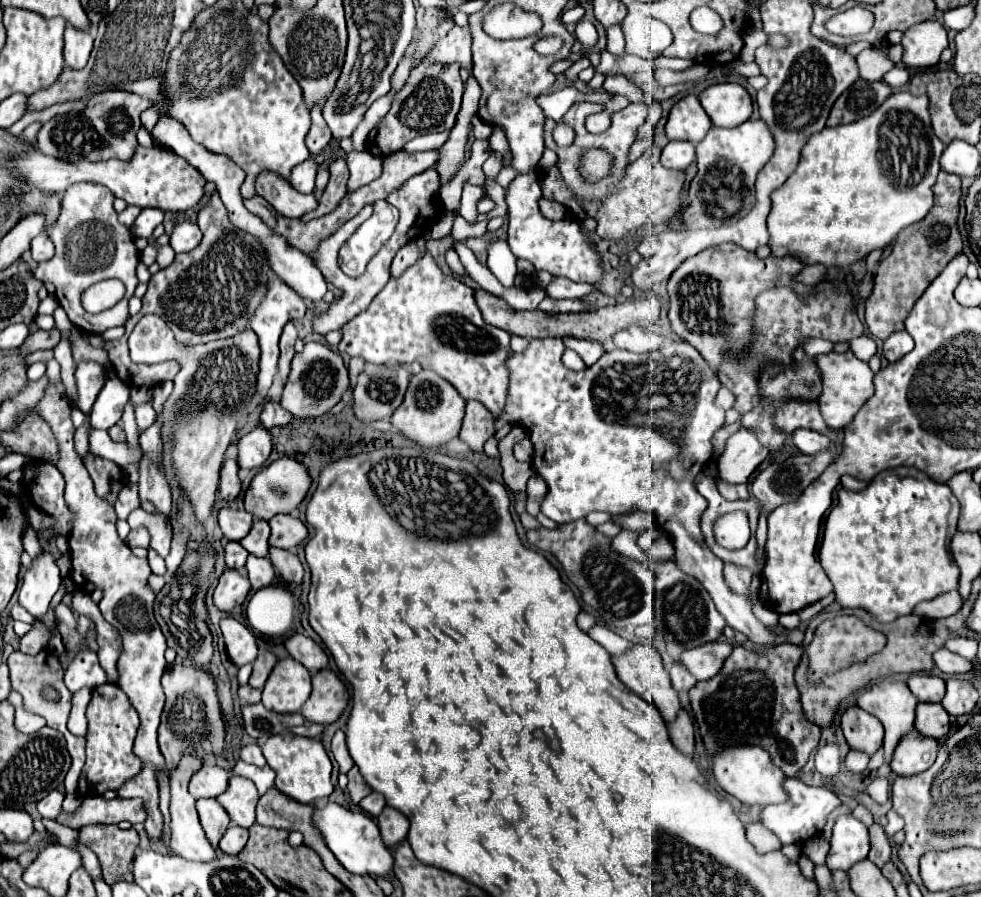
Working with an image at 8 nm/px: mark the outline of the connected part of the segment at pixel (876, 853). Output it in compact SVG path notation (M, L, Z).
M870 827L870 841L872 841L872 849L870 849L870 859L882 867L884 863L890 861L890 843L888 837L884 835L882 827Z

